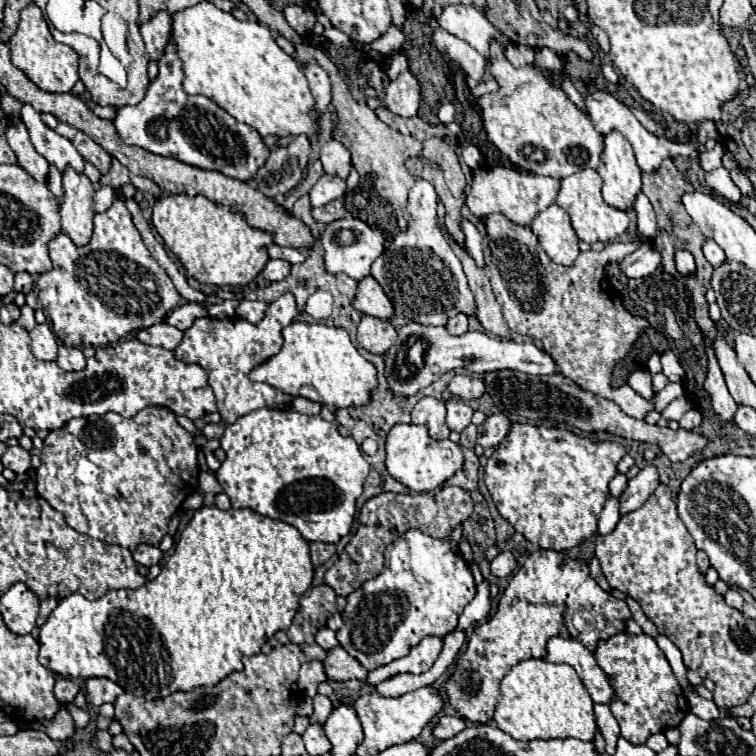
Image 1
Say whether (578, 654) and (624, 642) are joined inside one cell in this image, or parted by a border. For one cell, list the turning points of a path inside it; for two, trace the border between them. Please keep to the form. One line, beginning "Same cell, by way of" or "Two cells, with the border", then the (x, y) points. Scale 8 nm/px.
Two cells, with the border (594, 652), (599, 667), (609, 675), (612, 686), (615, 688), (616, 697), (609, 705)

